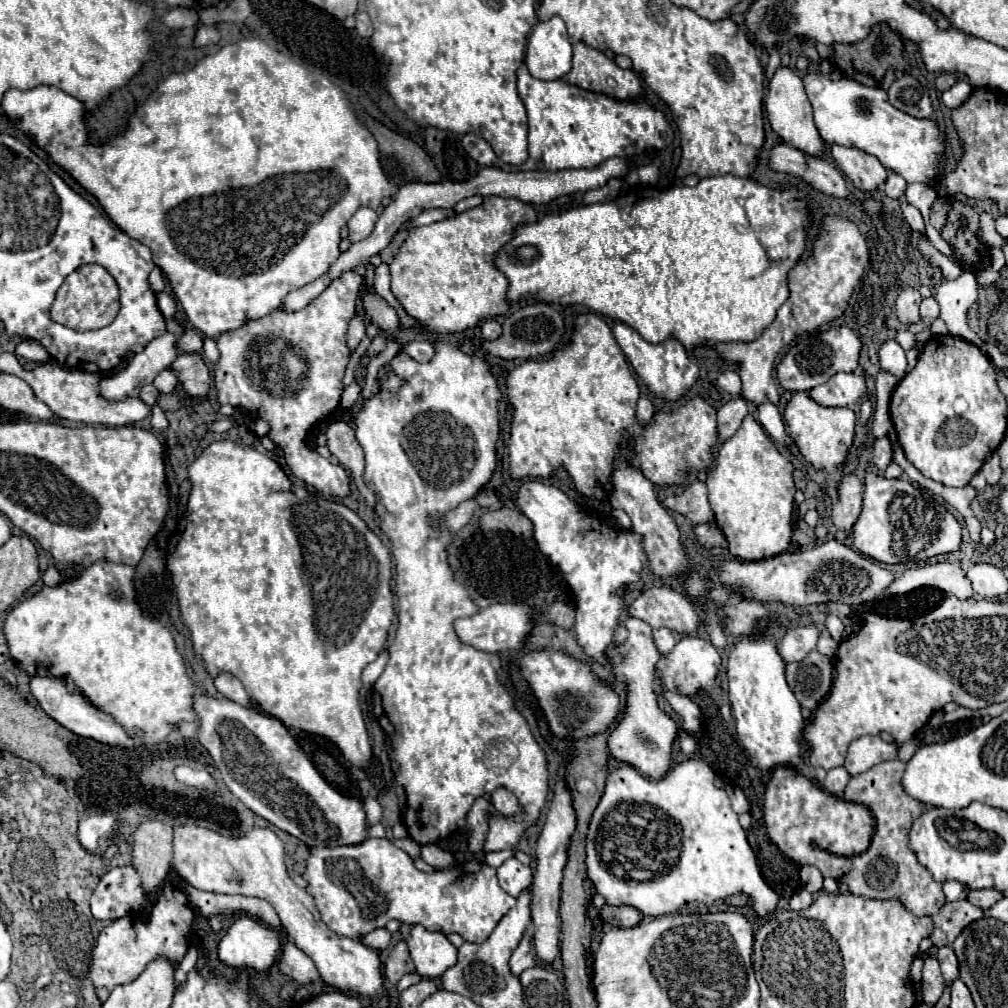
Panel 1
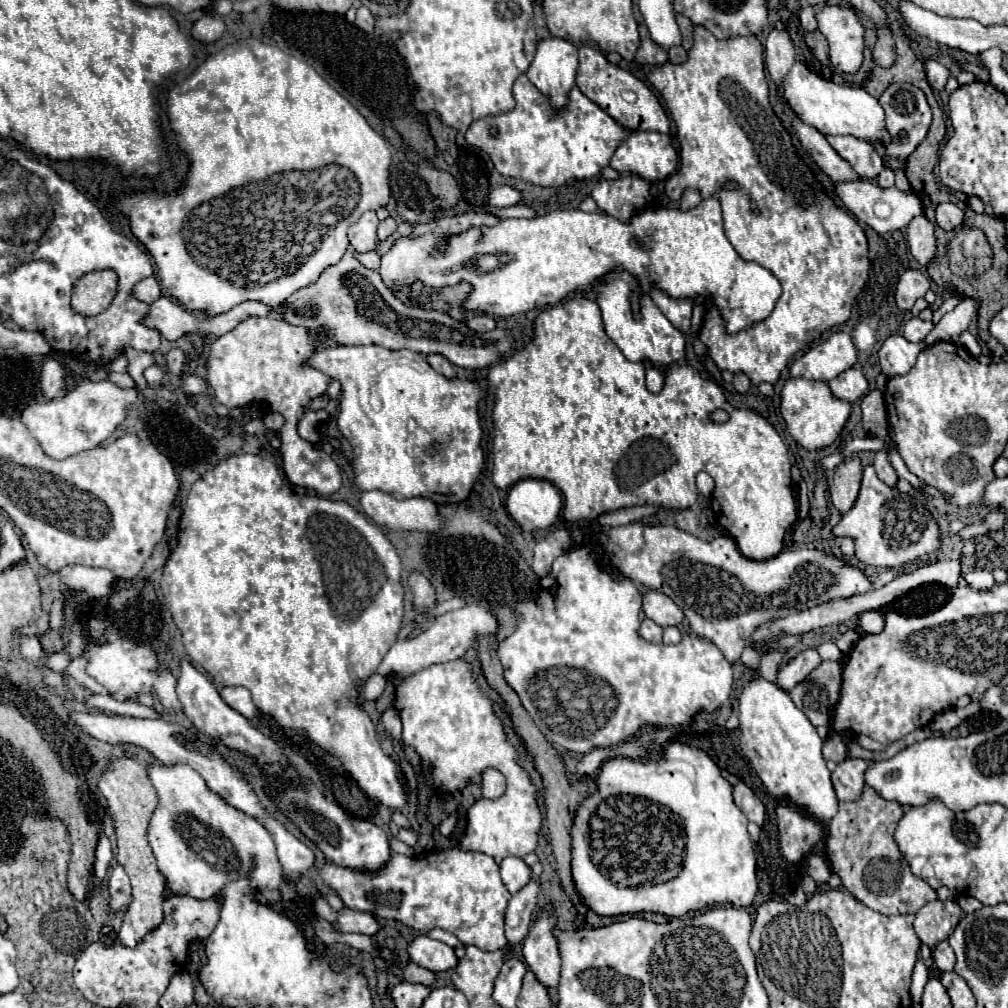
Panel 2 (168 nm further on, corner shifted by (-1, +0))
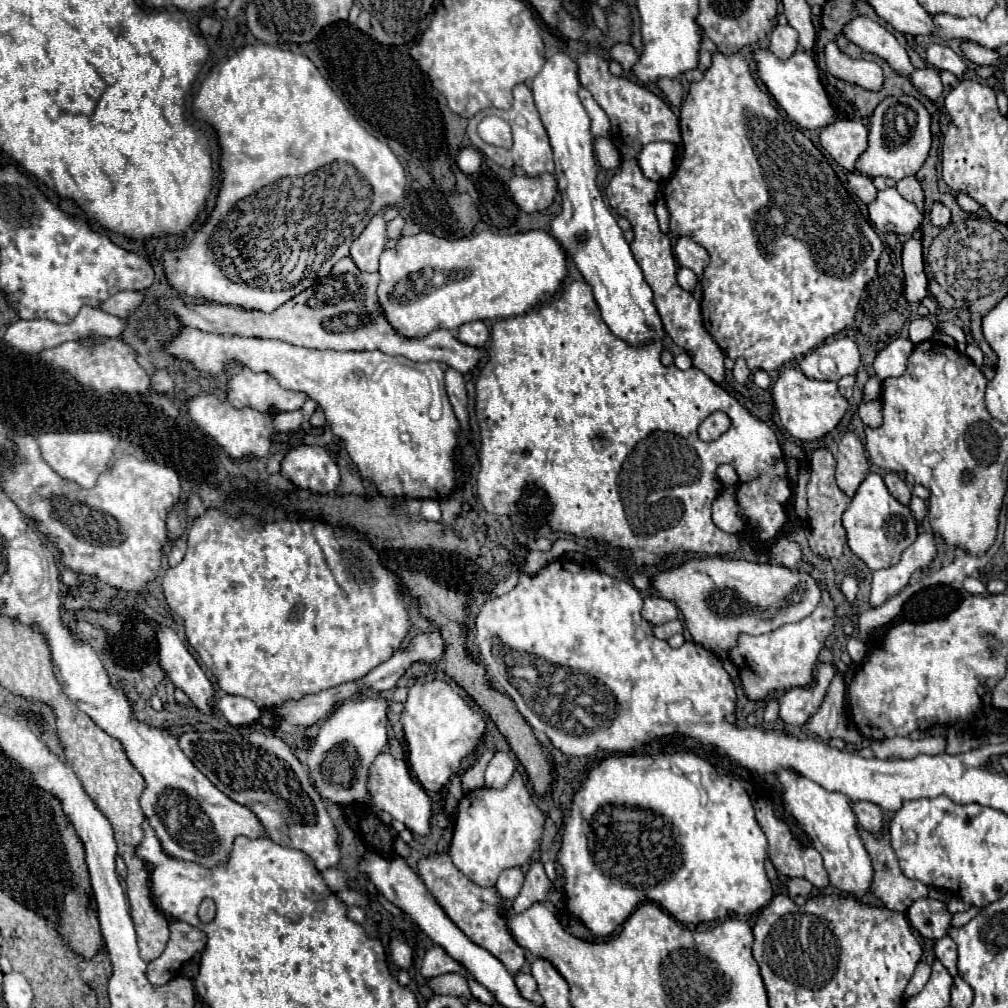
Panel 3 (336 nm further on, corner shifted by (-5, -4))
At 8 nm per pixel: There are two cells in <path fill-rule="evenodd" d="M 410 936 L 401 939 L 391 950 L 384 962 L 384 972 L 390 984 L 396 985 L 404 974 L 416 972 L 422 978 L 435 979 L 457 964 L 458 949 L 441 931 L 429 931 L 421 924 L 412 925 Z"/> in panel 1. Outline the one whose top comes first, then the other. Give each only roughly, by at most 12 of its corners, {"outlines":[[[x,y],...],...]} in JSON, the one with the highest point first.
{"outlines":[[[412,925],[406,938],[416,974],[435,979],[457,964],[441,931]],[[406,941],[393,946],[384,962],[390,984],[415,972]]]}

